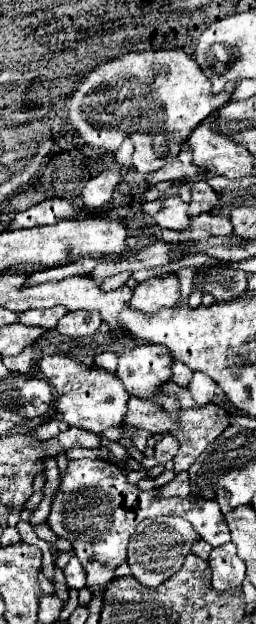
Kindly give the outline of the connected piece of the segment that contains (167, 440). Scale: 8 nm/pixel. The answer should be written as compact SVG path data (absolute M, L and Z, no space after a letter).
M166 434L154 447L154 455L151 457L145 456L141 463L145 468L164 465L174 458L178 449L179 444L177 439L170 434Z

